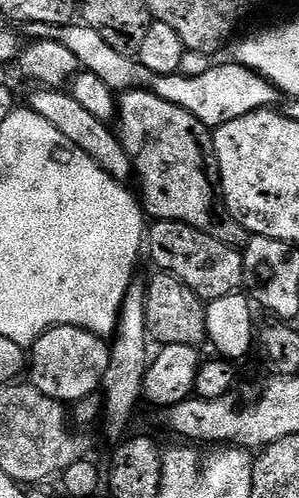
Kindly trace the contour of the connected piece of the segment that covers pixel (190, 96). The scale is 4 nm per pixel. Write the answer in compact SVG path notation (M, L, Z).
M26 22L21 26L20 33L29 42L50 40L65 45L66 49L70 49L70 53L78 59L83 70L101 78L114 93L150 91L162 100L186 109L209 129L218 128L227 121L236 120L251 112L277 106L276 103L282 99L282 93L272 83L235 61L222 65L213 64L213 67L200 77L186 78L179 73L162 75L150 72L150 69L142 65L138 59L111 49L94 29L90 29L83 23L56 26L45 22Z

